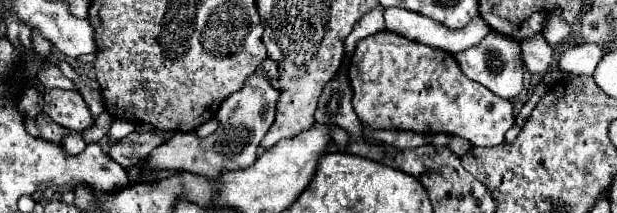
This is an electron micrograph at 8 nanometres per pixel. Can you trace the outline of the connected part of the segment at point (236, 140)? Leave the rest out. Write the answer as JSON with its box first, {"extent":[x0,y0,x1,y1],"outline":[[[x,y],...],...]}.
{"extent":[149,73,279,177],"outline":[[[253,73],[245,79],[245,85],[231,93],[219,107],[217,119],[219,127],[209,137],[197,137],[195,133],[177,131],[165,145],[153,149],[149,167],[155,171],[191,171],[197,175],[217,177],[221,169],[239,169],[249,167],[257,159],[259,143],[275,121],[279,91],[259,73]]]}

